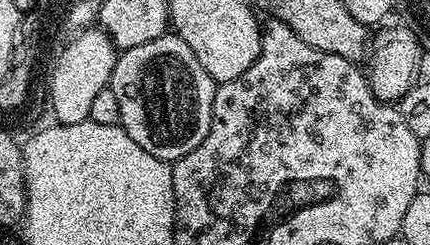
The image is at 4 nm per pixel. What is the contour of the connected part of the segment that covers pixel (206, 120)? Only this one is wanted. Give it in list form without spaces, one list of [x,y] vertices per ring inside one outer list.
[[[166,34],[151,42],[143,42],[143,46],[124,49],[117,57],[108,87],[113,89],[115,98],[119,101],[119,127],[128,136],[135,138],[135,142],[139,142],[147,154],[155,154],[155,158],[160,160],[176,162],[195,150],[203,138],[207,138],[211,126],[215,81],[211,74],[207,74],[207,70],[203,70],[203,66],[199,66],[199,58],[195,58],[191,46],[187,46],[183,38]]]

